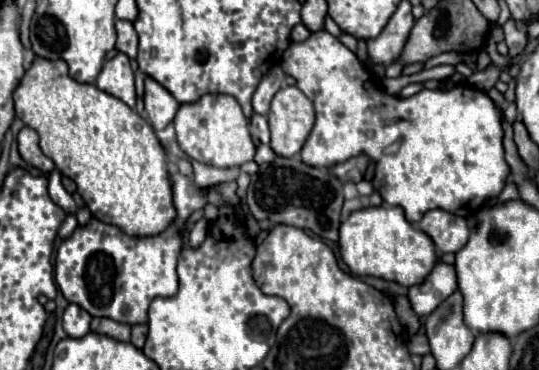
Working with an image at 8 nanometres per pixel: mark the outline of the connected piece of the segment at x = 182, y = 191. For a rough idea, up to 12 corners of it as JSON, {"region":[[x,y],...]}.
{"region":[[171,174],[177,216],[127,236],[91,218],[61,242],[55,280],[91,316],[147,322],[177,292],[187,220],[206,204]]}

